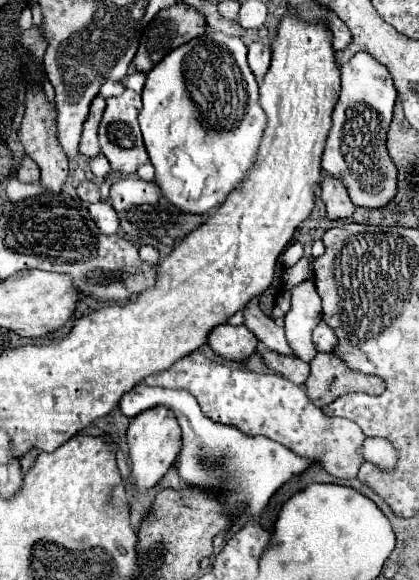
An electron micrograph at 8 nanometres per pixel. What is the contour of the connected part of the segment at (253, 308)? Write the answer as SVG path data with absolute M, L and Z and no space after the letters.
M252 299L248 303L248 307L244 309L244 325L268 349L272 349L276 353L282 353L282 355L290 355L292 353L290 351L290 345L286 341L286 335L284 335L284 327L278 327L272 317L268 317L268 315L262 313L262 309L258 305L258 299Z

